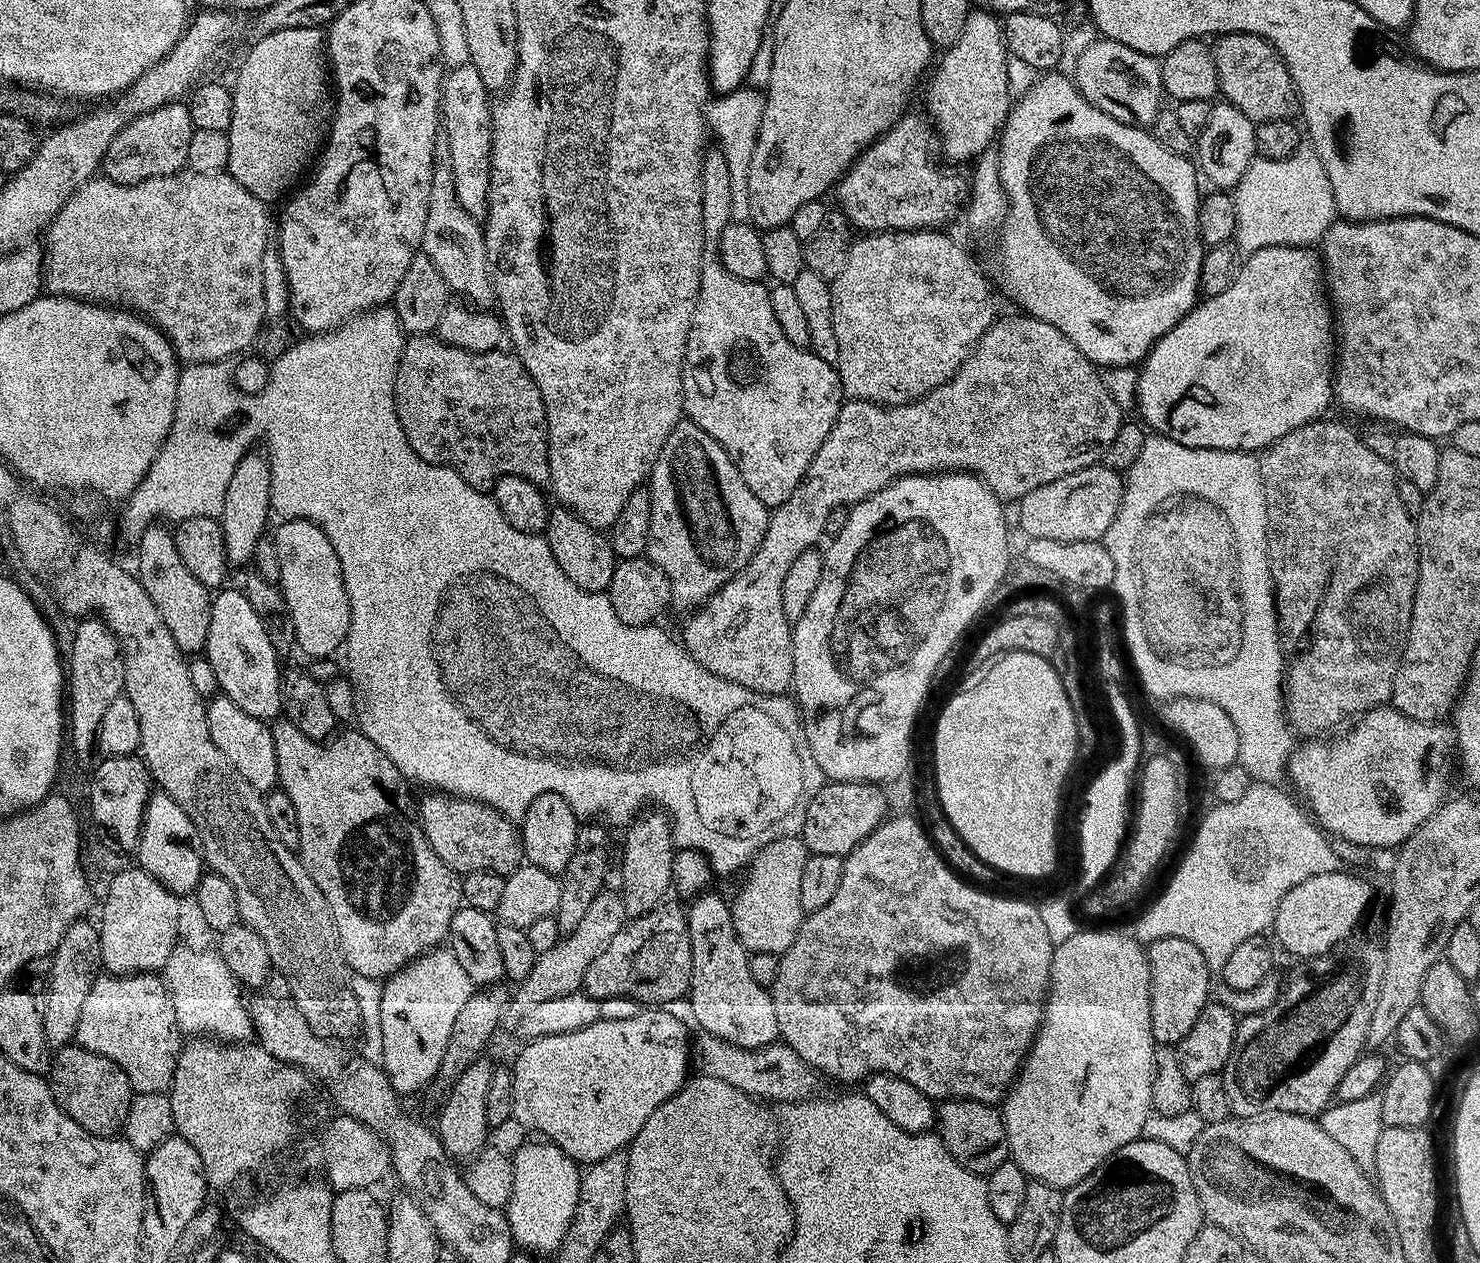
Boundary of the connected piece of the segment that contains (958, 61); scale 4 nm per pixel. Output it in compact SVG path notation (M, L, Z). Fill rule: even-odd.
M973 7L966 18L963 34L942 56L940 65L939 60L935 65L936 74L928 86L926 112L938 133L943 155L952 162L972 162L984 150L993 147L1014 103L1007 90L1010 53L1004 42L1001 17L987 8Z

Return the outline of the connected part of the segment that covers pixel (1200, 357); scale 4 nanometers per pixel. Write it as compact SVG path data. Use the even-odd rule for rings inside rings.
M1270 246L1269 248L1263 248L1262 250L1251 253L1251 255L1249 255L1247 259L1241 263L1238 278L1234 282L1234 286L1230 286L1230 290L1222 290L1222 294L1207 297L1207 299L1203 302L1197 303L1196 307L1193 308L1187 316L1184 316L1181 320L1179 320L1179 322L1177 322L1161 340L1156 341L1156 345L1148 351L1147 356L1145 356L1142 361L1142 367L1139 369L1139 380L1137 382L1136 390L1138 413L1140 412L1141 416L1139 416L1139 419L1143 421L1143 423L1147 425L1153 433L1162 435L1167 438L1167 440L1178 442L1187 448L1208 448L1214 451L1241 451L1244 453L1255 453L1257 450L1267 448L1268 445L1273 444L1278 438L1282 438L1286 434L1290 434L1290 430L1298 430L1304 424L1311 424L1313 420L1321 419L1321 417L1327 413L1324 411L1327 410L1328 403L1333 403L1334 400L1334 313L1330 307L1330 297L1326 291L1326 277L1322 267L1321 257L1317 255L1317 253L1315 256L1312 251L1313 249L1308 246L1302 248L1291 248L1290 246Z

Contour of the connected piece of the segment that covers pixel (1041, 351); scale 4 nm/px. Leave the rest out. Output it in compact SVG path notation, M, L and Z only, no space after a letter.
M1031 314L1019 315L1001 315L993 320L986 334L976 343L976 347L972 355L969 356L968 361L950 379L942 386L930 390L924 396L920 396L919 399L911 400L909 404L889 404L885 406L883 404L875 404L869 400L849 399L845 399L841 403L838 418L834 422L830 434L814 454L814 458L804 475L804 481L794 490L794 494L790 494L790 498L786 498L786 502L782 502L778 507L771 509L764 541L760 544L758 551L752 556L752 560L745 566L742 572L739 572L730 582L726 582L720 591L699 605L689 615L693 616L685 622L682 647L692 657L694 662L698 662L710 674L721 676L724 680L729 680L738 686L748 688L753 694L763 694L768 698L773 698L772 696L778 695L779 692L789 691L792 688L792 675L794 674L794 658L792 657L793 625L786 618L786 614L782 614L782 578L786 578L786 570L790 570L790 565L793 564L794 558L798 558L798 554L802 554L802 550L815 548L821 543L819 541L820 535L822 537L825 535L826 529L833 519L832 511L839 504L845 504L845 506L859 504L867 496L872 496L875 492L881 492L886 485L900 479L901 476L909 474L943 474L945 472L978 474L979 479L983 480L988 489L1001 502L1019 502L1023 500L1026 494L1030 494L1030 490L1038 490L1038 486L1046 486L1046 482L1054 482L1058 478L1066 478L1066 474L1074 474L1078 470L1086 470L1090 466L1103 461L1106 450L1110 450L1110 442L1114 442L1114 438L1120 429L1122 411L1115 402L1113 394L1110 394L1110 390L1104 385L1097 365L1093 364L1091 360L1087 360L1078 350L1078 346L1074 346L1074 342L1070 342L1070 338L1066 338L1066 334L1062 334L1062 330L1058 330L1050 322L1040 320Z

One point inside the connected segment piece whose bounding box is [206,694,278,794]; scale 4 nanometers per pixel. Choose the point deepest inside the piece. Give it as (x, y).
(247, 742)

